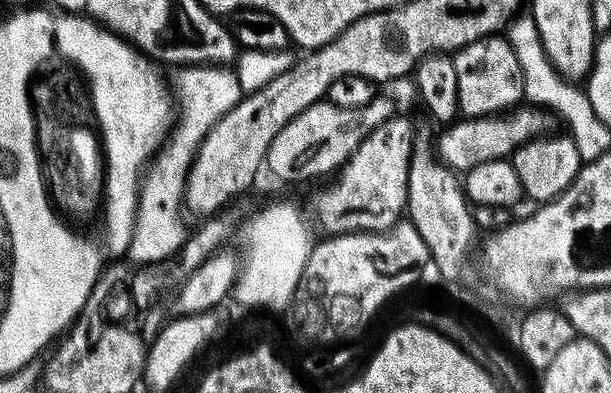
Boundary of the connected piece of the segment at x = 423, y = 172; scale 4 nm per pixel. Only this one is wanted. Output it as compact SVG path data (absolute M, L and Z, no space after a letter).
M423 131L416 132L411 146L405 213L413 227L417 227L417 237L425 239L431 257L437 259L443 273L451 277L460 274L469 257L467 251L477 234L472 206L460 178L458 181L455 177L458 177L456 170L439 160L433 137Z

